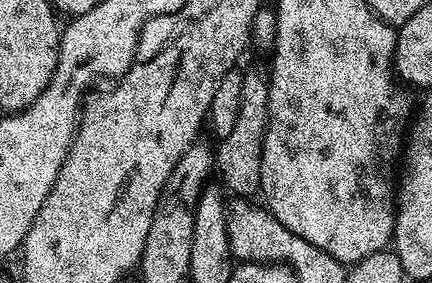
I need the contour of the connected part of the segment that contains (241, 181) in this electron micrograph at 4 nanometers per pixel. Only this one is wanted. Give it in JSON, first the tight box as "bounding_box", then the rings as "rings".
{"bounding_box":[215,72,269,199],"rings":[[[264,72],[245,73],[243,99],[239,99],[239,116],[235,127],[227,136],[220,138],[215,149],[215,169],[221,172],[220,184],[230,194],[246,199],[252,198],[261,188],[261,144],[269,118],[269,83]]]}

